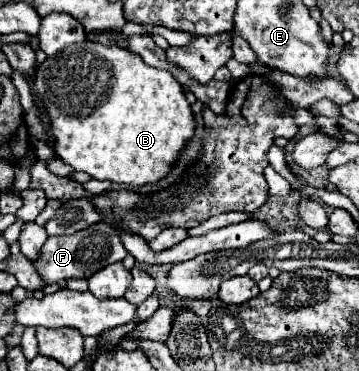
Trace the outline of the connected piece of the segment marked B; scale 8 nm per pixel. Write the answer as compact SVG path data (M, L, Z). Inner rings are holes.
M86 40L78 52L58 52L38 66L34 90L52 118L56 156L60 156L74 170L86 172L96 180L132 186L156 184L168 176L186 142L194 136L196 120L182 86L168 70L146 66L138 54L124 48L108 48Z

